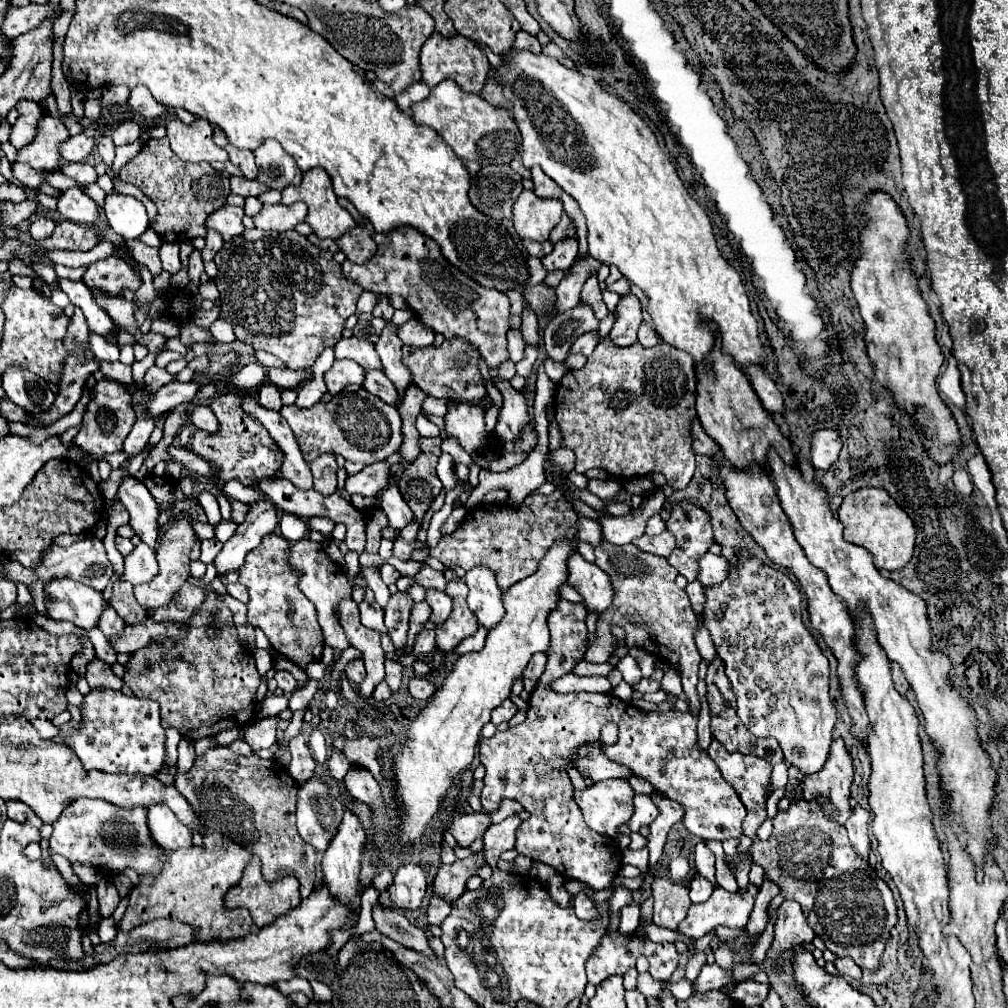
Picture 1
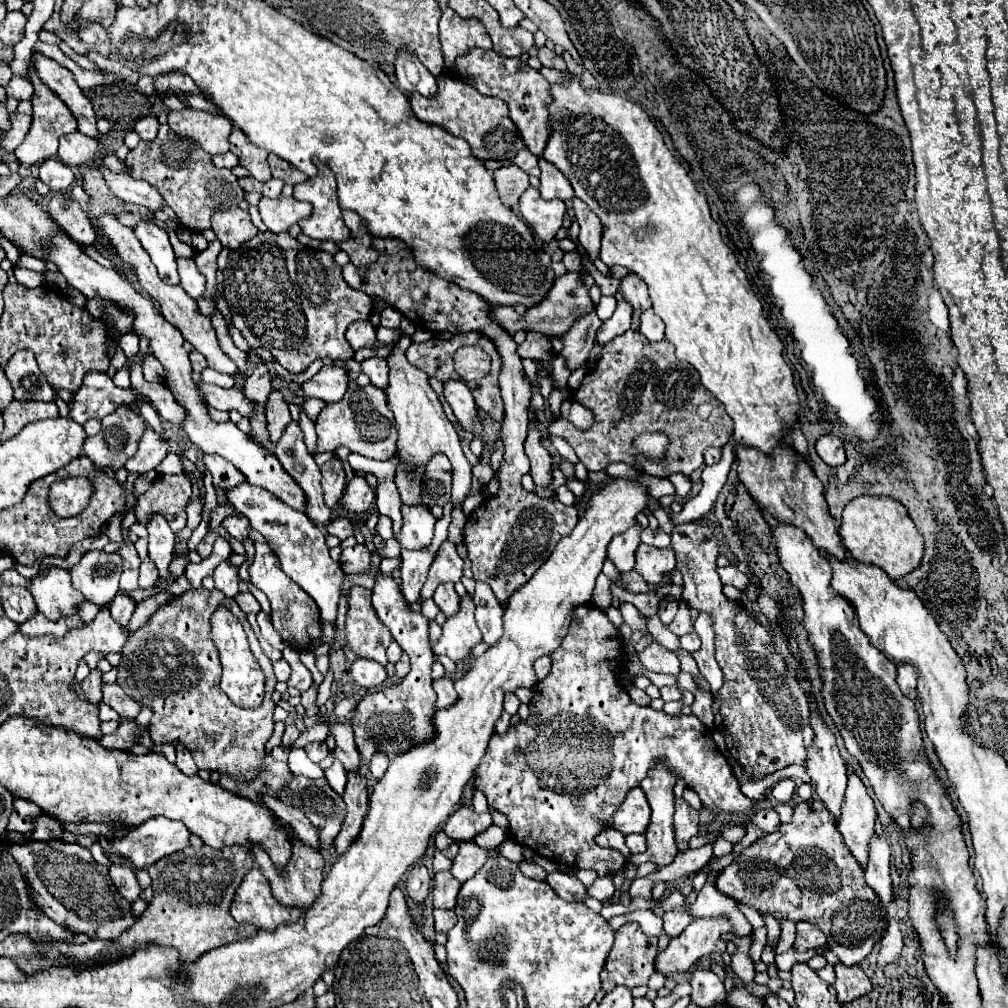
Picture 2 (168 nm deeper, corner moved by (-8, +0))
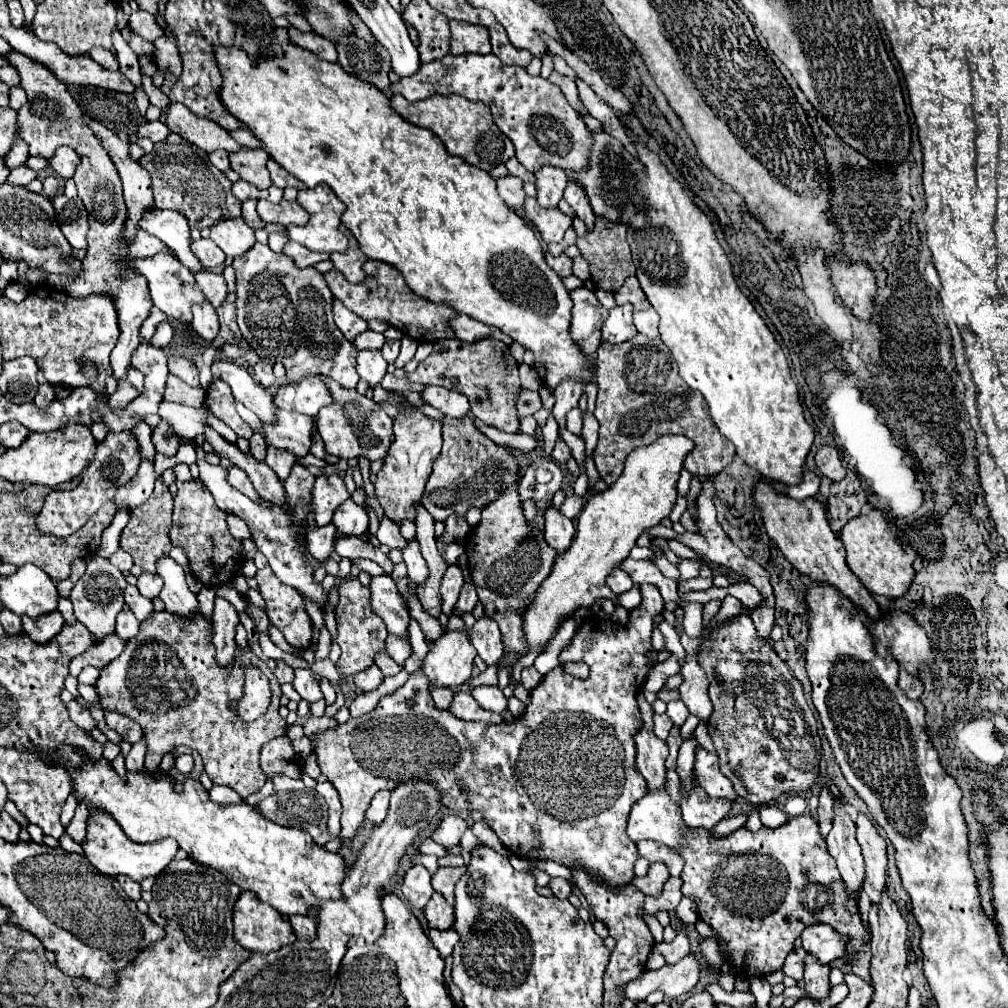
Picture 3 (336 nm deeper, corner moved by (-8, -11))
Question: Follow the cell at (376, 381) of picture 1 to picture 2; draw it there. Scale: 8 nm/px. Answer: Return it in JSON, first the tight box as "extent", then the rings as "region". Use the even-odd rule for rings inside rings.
{"extent":[361,357,389,389],"region":[[[371,357],[361,361],[361,371],[371,379],[373,385],[377,385],[379,389],[387,389],[387,379],[389,379],[389,367],[387,361],[383,357]]]}

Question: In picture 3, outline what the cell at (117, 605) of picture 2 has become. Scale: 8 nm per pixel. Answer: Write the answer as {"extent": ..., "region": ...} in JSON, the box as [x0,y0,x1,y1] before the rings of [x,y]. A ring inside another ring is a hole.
{"extent":[117,608,139,642],"region":[[[123,608],[121,612],[119,612],[119,616],[117,616],[117,636],[121,638],[121,640],[125,640],[125,642],[129,642],[133,636],[137,636],[137,632],[139,632],[139,622],[137,622],[137,618],[133,616],[133,612],[131,612],[131,608]]]}

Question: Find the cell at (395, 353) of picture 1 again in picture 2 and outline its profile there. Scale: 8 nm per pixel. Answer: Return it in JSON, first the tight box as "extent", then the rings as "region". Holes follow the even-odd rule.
{"extent":[385,339,469,465],"region":[[[401,339],[391,355],[387,357],[389,365],[389,387],[385,391],[391,411],[395,413],[399,439],[397,439],[397,455],[411,465],[427,463],[437,451],[453,453],[455,451],[455,463],[469,463],[461,451],[461,443],[457,437],[457,431],[449,423],[449,419],[443,413],[441,401],[437,393],[429,385],[429,375],[415,365],[411,365],[405,357],[405,349],[411,345],[411,339]]]}

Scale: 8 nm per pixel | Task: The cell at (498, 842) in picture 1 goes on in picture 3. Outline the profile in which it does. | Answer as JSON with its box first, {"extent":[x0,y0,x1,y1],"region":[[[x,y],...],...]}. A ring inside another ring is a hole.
{"extent":[433,868,465,904],"region":[[[439,868],[435,874],[433,874],[433,890],[439,892],[449,904],[453,904],[453,888],[455,888],[455,882],[463,876],[463,870],[465,868]]]}

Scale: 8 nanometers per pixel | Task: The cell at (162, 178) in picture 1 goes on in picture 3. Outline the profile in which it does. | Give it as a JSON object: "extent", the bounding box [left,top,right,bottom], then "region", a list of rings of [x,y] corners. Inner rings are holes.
{"extent":[139,134,241,230],"region":[[[169,134],[165,142],[155,144],[153,152],[145,154],[139,162],[151,174],[155,206],[185,214],[191,230],[209,228],[215,222],[213,214],[217,214],[217,222],[241,216],[241,200],[231,194],[231,182],[227,180],[227,176],[209,162],[207,152],[193,144],[187,144],[187,140],[183,140],[181,136]]]}

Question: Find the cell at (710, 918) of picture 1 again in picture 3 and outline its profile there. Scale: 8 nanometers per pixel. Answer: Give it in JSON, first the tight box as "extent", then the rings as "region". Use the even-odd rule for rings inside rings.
{"extent":[621,954,699,1000],"region":[[[687,954],[677,966],[649,970],[643,976],[637,976],[629,984],[625,984],[621,990],[627,1000],[645,1000],[647,994],[655,990],[661,990],[663,994],[667,994],[667,998],[679,998],[695,988],[699,972],[699,962],[695,960],[695,956]]]}

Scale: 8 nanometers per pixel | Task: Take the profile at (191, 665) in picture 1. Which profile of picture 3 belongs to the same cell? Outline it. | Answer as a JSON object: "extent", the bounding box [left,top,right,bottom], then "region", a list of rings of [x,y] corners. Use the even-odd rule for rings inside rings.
{"extent":[95,610,287,798],"region":[[[167,610],[153,612],[151,618],[147,618],[141,624],[139,634],[135,638],[131,638],[131,642],[125,646],[125,650],[101,670],[101,676],[95,682],[95,690],[99,694],[99,706],[103,710],[111,710],[111,712],[129,716],[131,720],[135,720],[141,726],[145,740],[147,740],[147,754],[145,754],[147,772],[157,772],[161,758],[167,752],[173,752],[177,746],[189,746],[201,754],[205,770],[207,770],[209,778],[213,780],[213,784],[231,786],[241,798],[247,798],[247,796],[255,794],[257,790],[261,790],[263,784],[267,782],[267,776],[263,774],[263,770],[259,766],[261,746],[275,736],[283,736],[287,730],[287,722],[277,714],[281,690],[279,690],[279,682],[275,680],[275,674],[251,650],[243,652],[237,648],[233,668],[231,670],[221,668],[215,662],[215,648],[211,646],[211,634],[213,634],[211,624],[205,622],[205,618],[201,614],[197,614],[195,620],[191,620],[191,622],[183,622],[179,616],[175,616]],[[249,664],[257,666],[269,678],[269,682],[273,684],[273,698],[271,698],[269,710],[263,716],[259,716],[259,720],[245,724],[231,710],[231,703],[237,701],[243,694],[242,670]]]}

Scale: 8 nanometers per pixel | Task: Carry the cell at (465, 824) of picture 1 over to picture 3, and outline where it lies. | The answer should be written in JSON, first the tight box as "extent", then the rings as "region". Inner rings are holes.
{"extent":[431,814,467,848],"region":[[[447,814],[447,816],[443,816],[443,820],[439,822],[439,826],[437,826],[437,830],[431,834],[431,838],[433,838],[437,844],[449,848],[449,846],[457,846],[457,844],[459,844],[459,840],[461,840],[461,836],[463,836],[465,830],[467,830],[467,822],[465,822],[461,816]]]}

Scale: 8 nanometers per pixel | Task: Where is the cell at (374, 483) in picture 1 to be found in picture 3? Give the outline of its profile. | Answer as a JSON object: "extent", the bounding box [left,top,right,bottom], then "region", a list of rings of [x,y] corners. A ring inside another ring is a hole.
{"extent":[331,500,369,536],"region":[[[347,500],[335,510],[331,524],[335,524],[341,536],[363,536],[369,528],[369,516],[353,500]]]}

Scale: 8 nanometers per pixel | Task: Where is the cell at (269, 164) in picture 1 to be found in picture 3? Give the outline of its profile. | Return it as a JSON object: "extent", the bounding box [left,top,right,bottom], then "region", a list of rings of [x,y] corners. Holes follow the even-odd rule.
{"extent":[267,160,307,190],"region":[[[267,160],[267,168],[271,172],[271,180],[277,188],[287,188],[287,186],[295,186],[297,190],[307,188],[301,180],[297,180],[295,176],[291,176],[285,168],[279,168],[279,164],[275,164],[275,160]]]}

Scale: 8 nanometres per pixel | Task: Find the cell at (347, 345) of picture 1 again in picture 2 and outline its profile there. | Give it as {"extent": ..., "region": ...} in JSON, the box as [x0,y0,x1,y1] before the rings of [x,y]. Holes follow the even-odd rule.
{"extent":[345,321,377,351],"region":[[[357,321],[351,325],[351,329],[347,329],[345,333],[349,345],[353,347],[353,351],[359,351],[363,347],[375,349],[377,337],[375,337],[375,327],[369,321]]]}

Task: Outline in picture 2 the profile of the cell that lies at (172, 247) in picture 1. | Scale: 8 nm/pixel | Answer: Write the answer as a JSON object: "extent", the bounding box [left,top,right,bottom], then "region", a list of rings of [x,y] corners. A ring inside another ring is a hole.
{"extent":[177,257,205,299],"region":[[[177,257],[177,265],[179,265],[179,285],[185,289],[189,297],[199,299],[205,291],[205,277],[197,271],[195,261]]]}

